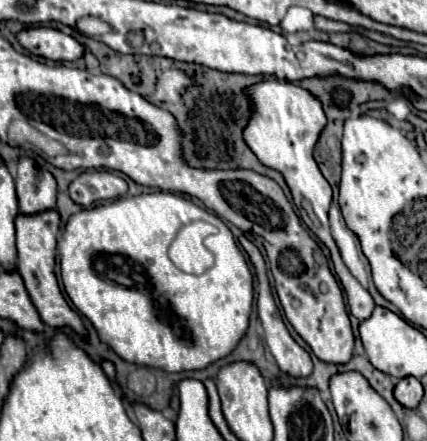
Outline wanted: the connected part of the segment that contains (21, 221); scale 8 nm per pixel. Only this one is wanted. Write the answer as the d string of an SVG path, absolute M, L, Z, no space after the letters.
M48 209L42 213L34 213L34 215L24 215L20 213L16 217L16 251L18 251L18 261L16 261L16 269L20 271L26 291L34 303L34 307L38 309L40 317L44 323L52 325L52 327L72 327L76 333L86 333L84 325L78 317L76 311L70 309L70 305L66 303L56 275L54 275L54 257L56 257L56 235L60 229L60 215L56 209Z

